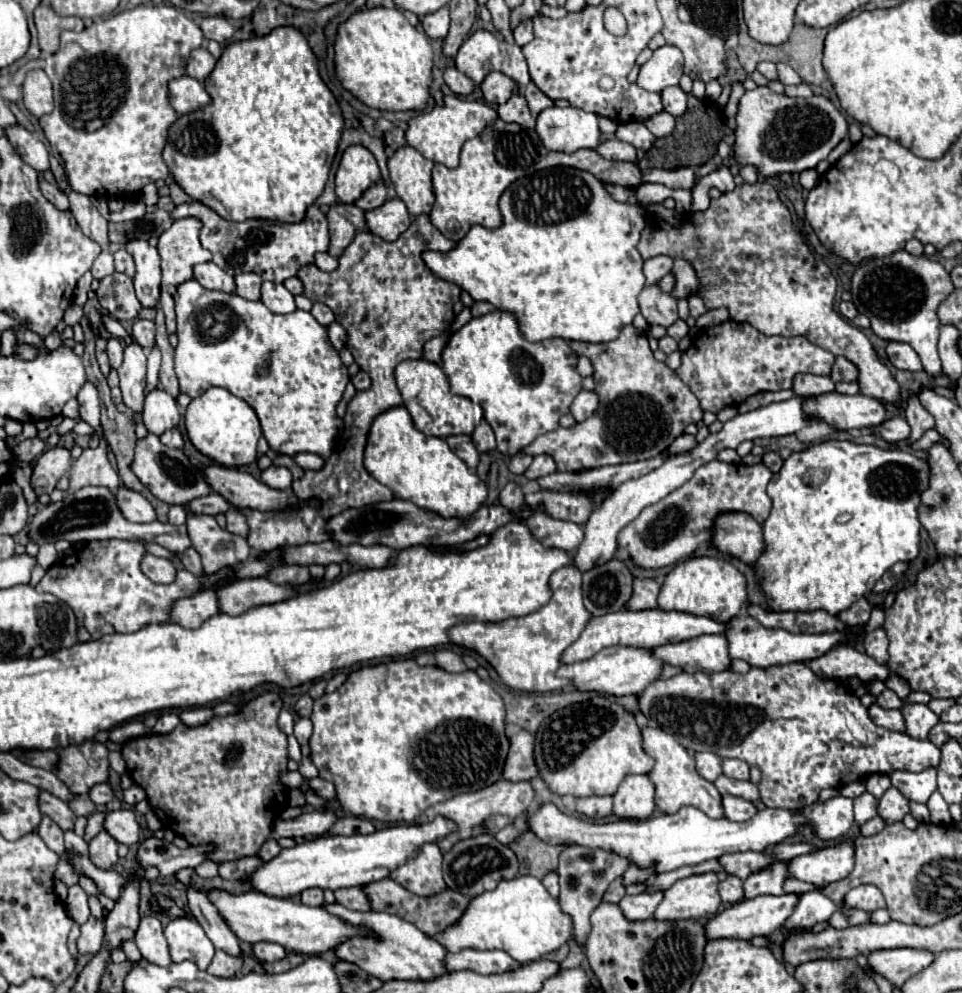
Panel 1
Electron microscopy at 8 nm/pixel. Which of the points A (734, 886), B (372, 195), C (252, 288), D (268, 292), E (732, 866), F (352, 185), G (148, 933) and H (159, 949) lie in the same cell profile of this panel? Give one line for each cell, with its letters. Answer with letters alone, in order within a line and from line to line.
A
B
C
D
E
F
G H

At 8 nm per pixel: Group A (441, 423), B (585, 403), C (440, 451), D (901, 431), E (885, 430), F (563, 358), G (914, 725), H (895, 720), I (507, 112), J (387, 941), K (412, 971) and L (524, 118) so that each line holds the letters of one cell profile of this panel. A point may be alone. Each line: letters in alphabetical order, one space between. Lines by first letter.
A
B
C
D E
F
G
H
I L
J K

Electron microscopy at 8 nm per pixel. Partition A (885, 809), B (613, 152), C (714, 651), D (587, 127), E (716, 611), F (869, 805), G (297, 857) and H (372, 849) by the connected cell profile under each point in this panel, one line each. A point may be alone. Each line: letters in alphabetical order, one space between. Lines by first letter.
A
B
C
D
E
F
G H

